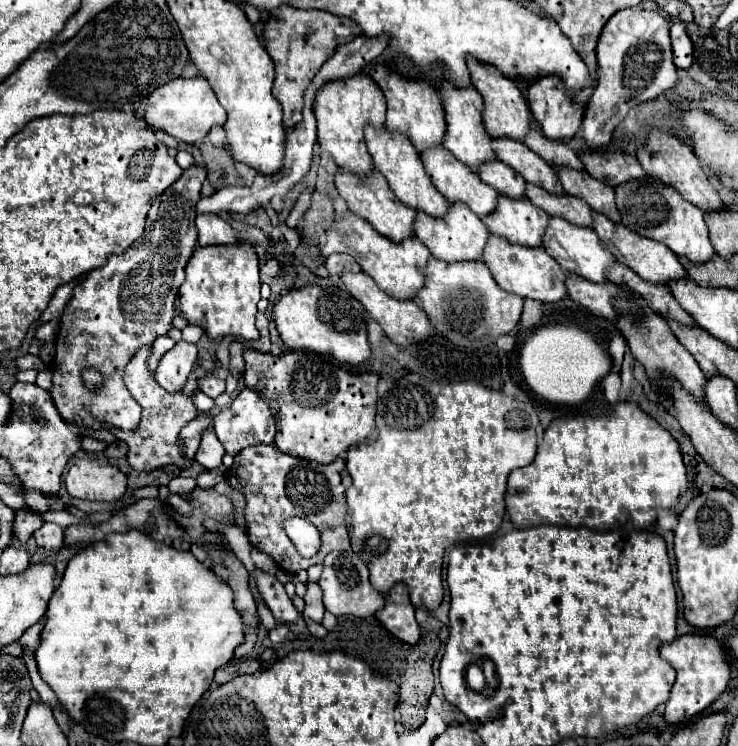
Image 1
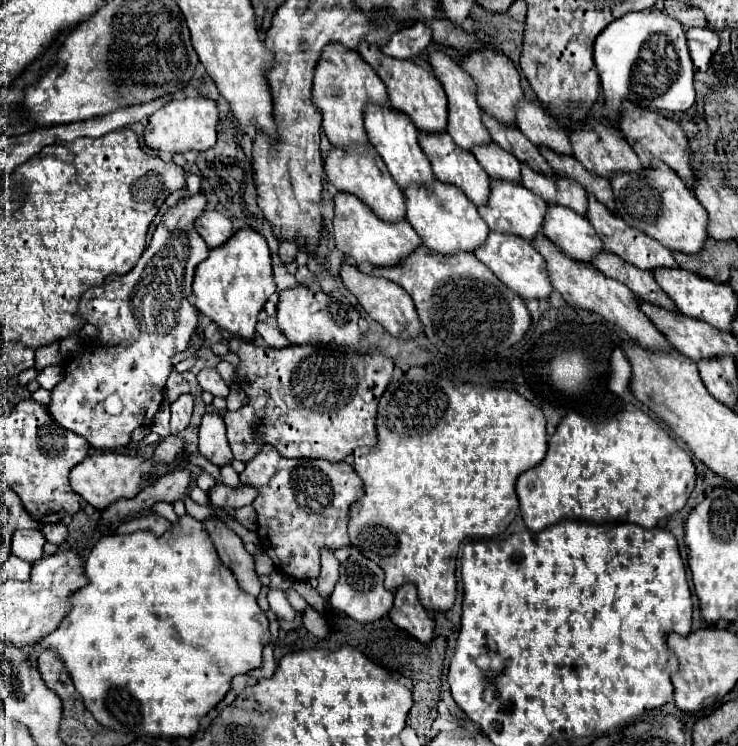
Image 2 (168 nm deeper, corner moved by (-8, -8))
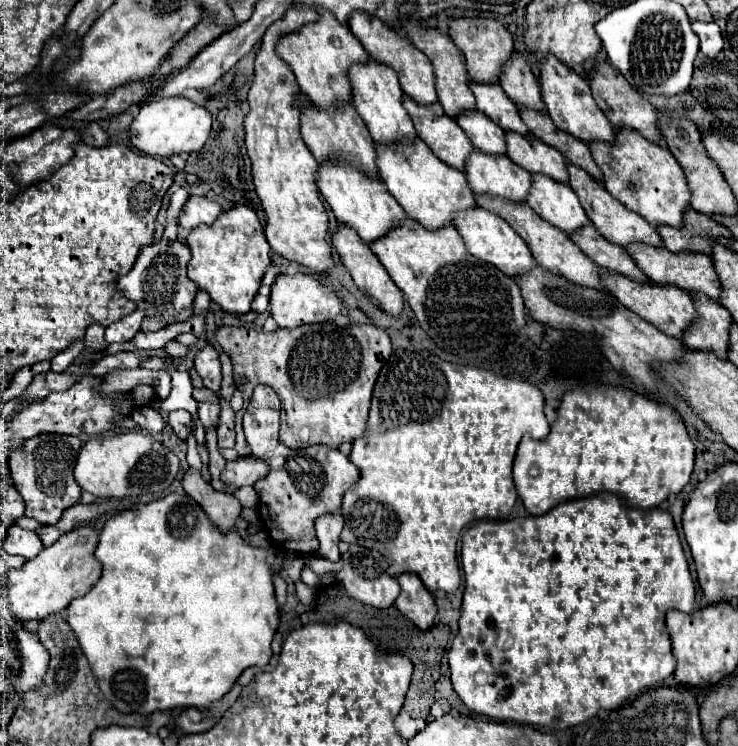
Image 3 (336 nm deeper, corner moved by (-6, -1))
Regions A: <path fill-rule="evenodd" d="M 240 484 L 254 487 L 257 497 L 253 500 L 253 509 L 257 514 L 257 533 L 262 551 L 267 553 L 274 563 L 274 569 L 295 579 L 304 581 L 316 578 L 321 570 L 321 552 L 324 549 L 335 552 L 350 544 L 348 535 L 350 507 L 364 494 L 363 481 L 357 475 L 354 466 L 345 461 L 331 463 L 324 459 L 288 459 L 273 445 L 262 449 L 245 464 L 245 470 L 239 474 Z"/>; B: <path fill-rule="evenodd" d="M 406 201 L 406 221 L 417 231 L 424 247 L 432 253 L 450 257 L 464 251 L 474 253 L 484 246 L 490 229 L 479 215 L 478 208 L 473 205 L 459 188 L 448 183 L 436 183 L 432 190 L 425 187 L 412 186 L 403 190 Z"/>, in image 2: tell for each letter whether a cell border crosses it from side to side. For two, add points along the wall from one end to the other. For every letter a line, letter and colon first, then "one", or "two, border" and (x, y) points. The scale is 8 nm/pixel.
A: one
B: one

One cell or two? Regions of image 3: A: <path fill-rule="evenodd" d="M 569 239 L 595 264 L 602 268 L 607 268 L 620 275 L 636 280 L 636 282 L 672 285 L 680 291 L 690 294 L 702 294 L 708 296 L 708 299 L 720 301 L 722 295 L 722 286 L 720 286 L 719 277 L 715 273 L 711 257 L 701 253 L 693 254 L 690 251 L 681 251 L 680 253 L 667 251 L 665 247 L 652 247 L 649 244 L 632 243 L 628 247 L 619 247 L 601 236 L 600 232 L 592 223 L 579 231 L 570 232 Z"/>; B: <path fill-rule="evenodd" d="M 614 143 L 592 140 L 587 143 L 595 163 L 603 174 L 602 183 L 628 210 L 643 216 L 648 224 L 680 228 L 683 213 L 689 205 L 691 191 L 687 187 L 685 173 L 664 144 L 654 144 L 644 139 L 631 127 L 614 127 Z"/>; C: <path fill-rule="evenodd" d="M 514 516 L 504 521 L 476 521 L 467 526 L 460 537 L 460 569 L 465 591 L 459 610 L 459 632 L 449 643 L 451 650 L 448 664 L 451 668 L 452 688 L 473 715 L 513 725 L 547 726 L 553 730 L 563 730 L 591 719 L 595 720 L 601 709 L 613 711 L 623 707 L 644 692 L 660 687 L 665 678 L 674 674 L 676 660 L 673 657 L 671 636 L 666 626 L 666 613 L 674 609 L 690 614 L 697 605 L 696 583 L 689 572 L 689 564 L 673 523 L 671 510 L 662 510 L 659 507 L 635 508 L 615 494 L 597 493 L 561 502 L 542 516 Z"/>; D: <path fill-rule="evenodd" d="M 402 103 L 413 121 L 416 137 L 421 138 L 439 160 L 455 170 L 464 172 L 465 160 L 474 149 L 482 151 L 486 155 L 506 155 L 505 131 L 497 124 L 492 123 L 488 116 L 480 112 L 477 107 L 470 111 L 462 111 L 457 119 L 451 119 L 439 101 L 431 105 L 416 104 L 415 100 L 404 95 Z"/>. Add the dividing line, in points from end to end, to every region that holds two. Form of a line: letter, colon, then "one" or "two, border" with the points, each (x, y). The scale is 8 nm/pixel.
A: two, border (624, 247), (634, 264), (649, 280)
B: one
C: one
D: two, border (456, 119), (456, 123), (474, 148)

